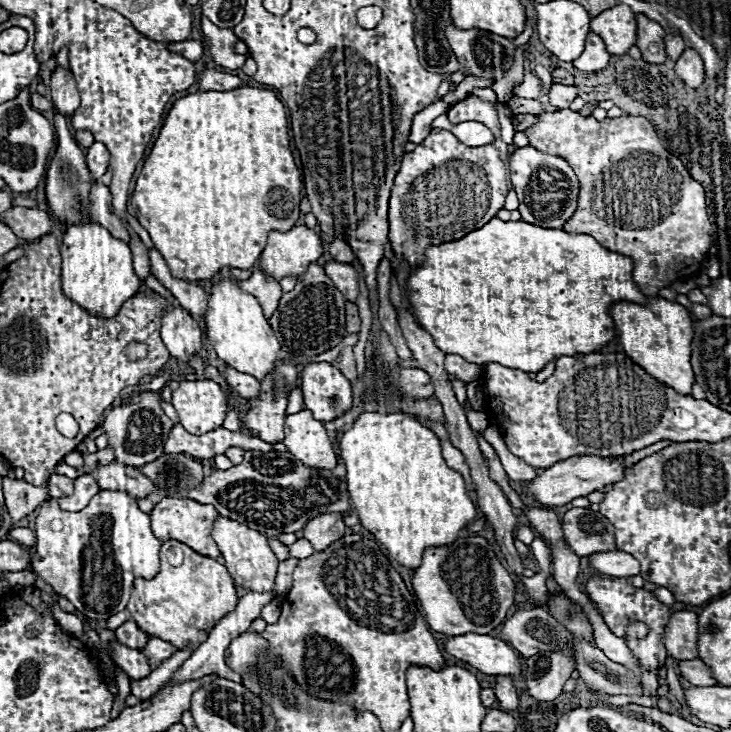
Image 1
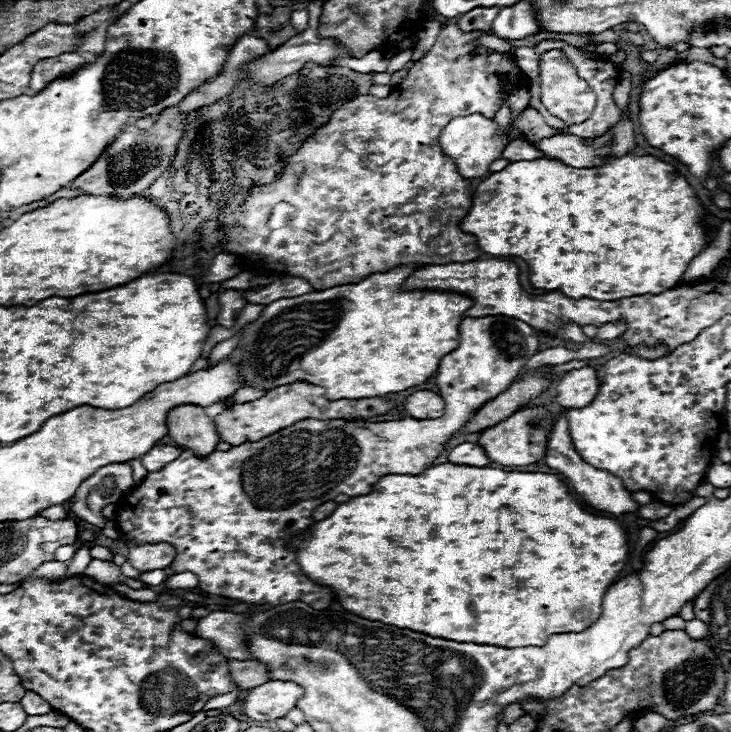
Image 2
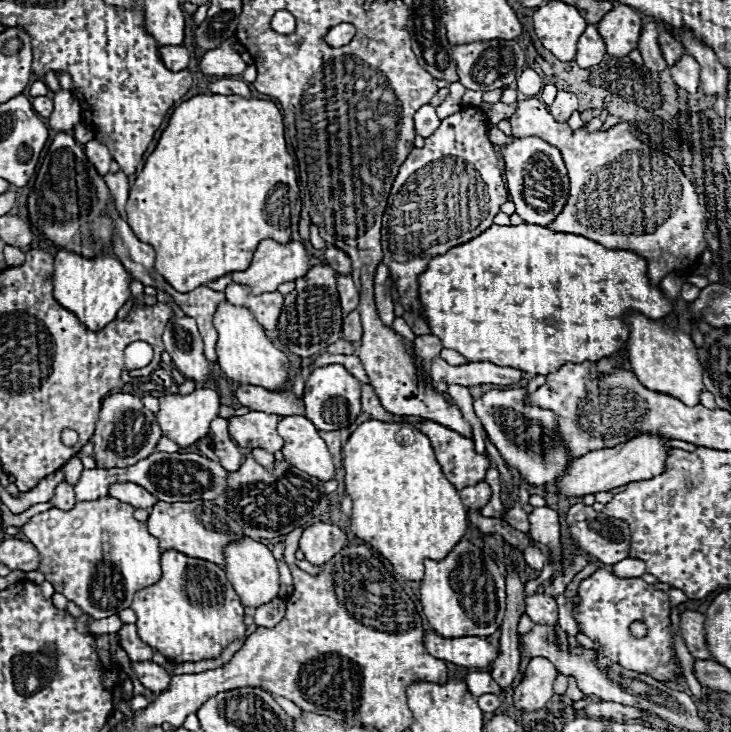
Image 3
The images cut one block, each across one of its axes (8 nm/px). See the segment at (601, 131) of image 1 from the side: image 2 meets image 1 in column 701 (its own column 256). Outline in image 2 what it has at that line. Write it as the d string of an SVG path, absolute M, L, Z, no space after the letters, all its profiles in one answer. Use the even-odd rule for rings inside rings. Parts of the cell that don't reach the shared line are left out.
M456 24L442 28L432 50L422 60L414 62L414 66L408 70L402 84L398 88L394 88L390 96L386 96L386 98L374 98L368 94L356 96L356 98L348 100L340 110L334 110L330 120L320 130L316 130L312 136L308 136L304 140L304 144L288 158L288 164L284 166L284 172L280 174L280 178L276 182L266 184L266 186L250 186L244 202L234 212L234 226L228 230L226 238L220 242L222 252L238 254L252 262L264 262L272 272L278 272L278 274L290 274L290 276L304 278L304 280L312 282L312 286L316 290L326 290L326 288L334 288L340 284L358 282L360 278L366 278L372 272L390 270L402 262L406 262L406 264L408 262L448 264L448 262L470 262L470 260L480 258L482 250L476 246L476 238L472 234L466 234L460 230L460 218L464 218L472 206L472 194L474 194L472 180L460 176L454 162L446 155L440 154L440 144L438 144L438 136L450 120L454 120L458 116L474 114L474 112L494 118L496 112L500 110L500 106L504 104L506 96L520 84L522 70L520 70L518 62L512 58L512 54L508 54L508 52L504 52L504 54L498 54L498 52L472 54L476 48L482 48L480 36L482 36L482 32L462 32Z

